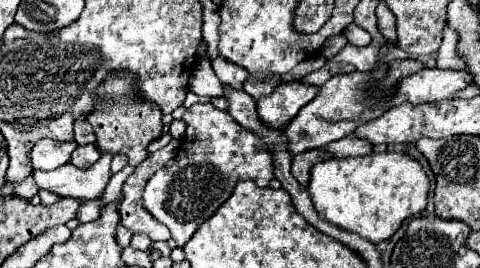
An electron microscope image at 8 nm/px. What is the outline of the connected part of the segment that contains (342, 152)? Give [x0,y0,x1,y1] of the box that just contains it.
[326,136,372,158]

